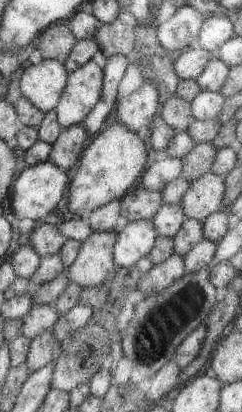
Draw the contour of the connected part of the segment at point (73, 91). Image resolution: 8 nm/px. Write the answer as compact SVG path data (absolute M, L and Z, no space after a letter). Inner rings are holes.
M92 60L69 72L53 111L61 127L81 123L100 99L102 70Z

